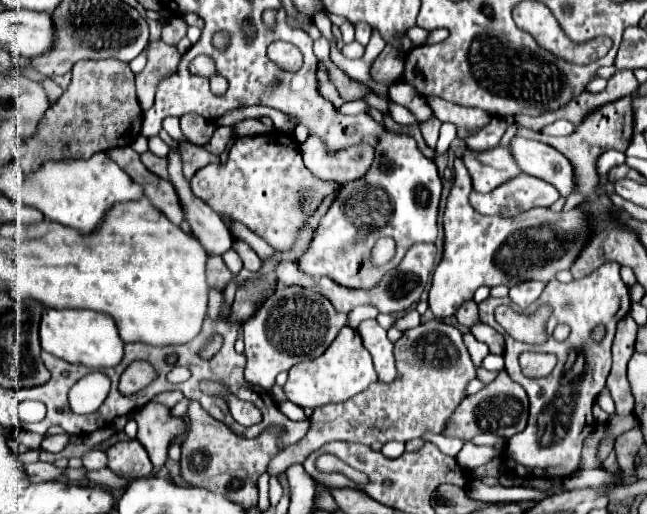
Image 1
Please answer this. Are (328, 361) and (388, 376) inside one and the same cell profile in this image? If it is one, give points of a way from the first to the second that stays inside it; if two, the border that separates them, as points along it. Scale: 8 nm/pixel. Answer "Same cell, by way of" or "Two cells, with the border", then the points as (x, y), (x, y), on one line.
Two cells, with the border (357, 330), (362, 338), (364, 347), (372, 356), (379, 380)

